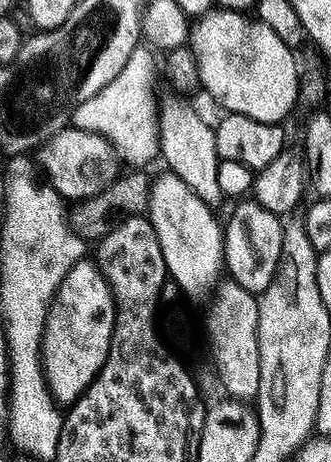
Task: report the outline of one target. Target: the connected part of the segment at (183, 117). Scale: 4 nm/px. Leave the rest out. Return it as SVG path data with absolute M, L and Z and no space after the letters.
M169 97L161 100L158 118L158 146L160 159L166 162L165 166L173 175L180 177L200 201L211 205L217 205L224 199L220 189L217 167L219 163L218 150L216 149L216 137L214 127L206 124L192 108L187 100L182 97Z

